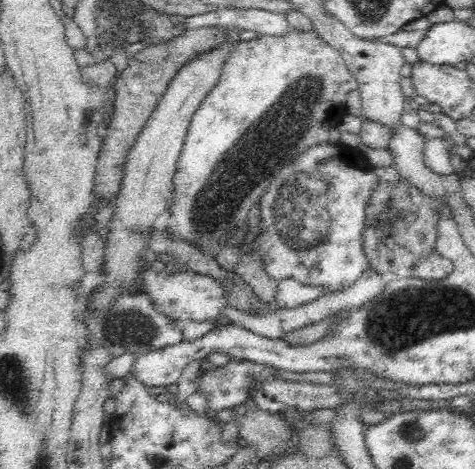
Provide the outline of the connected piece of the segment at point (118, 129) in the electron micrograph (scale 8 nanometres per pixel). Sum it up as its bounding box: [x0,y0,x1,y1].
[95,26,225,202]

